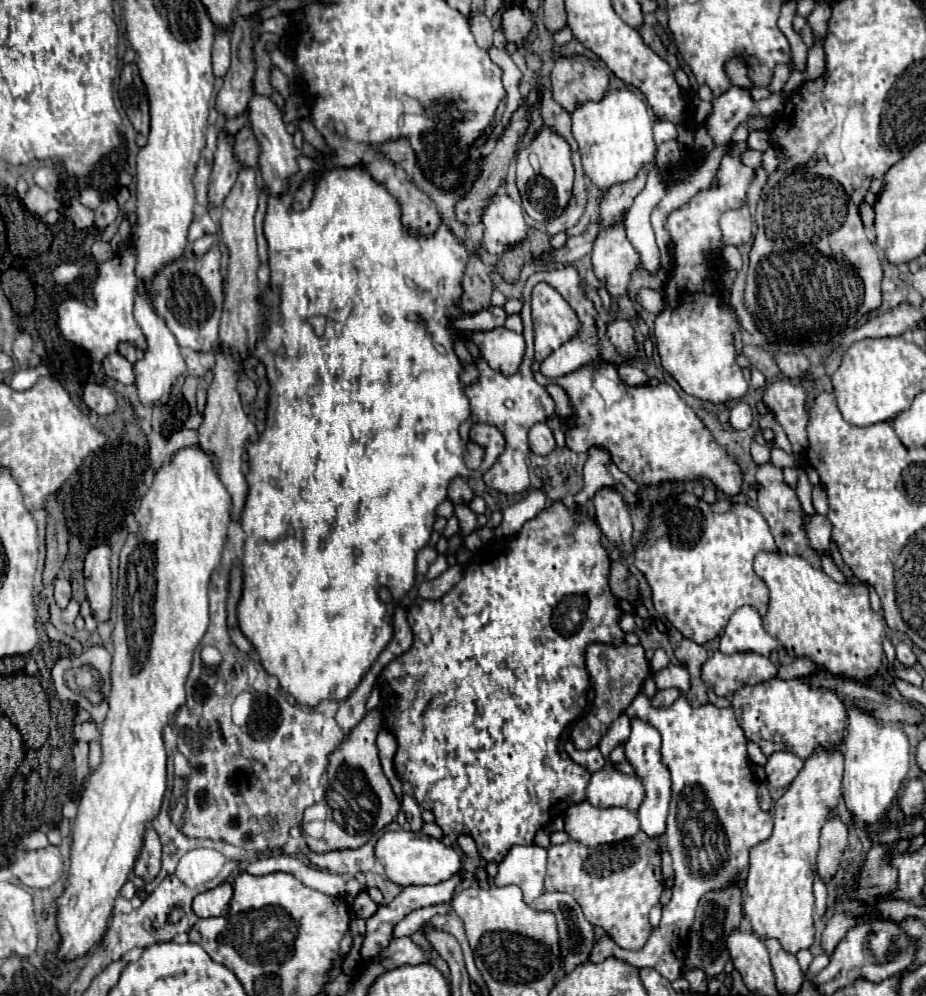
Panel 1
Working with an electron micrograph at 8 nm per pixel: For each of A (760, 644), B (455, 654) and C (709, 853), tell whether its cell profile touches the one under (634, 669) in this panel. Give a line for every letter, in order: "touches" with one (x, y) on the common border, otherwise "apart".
A: apart
B: touches (585, 658)
C: touches (632, 701)

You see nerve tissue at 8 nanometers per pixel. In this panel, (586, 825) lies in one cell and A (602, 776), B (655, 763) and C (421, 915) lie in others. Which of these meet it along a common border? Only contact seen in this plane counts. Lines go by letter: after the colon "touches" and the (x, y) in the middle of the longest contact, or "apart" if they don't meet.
A: touches (609, 807)
B: touches (638, 819)
C: apart

